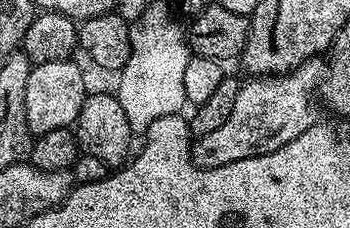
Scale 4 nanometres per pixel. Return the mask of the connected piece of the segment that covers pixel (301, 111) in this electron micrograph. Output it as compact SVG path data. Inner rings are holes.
M321 59L305 60L300 67L292 72L284 72L281 76L260 76L250 78L250 81L243 83L236 94L232 114L224 126L212 130L212 134L204 134L193 141L190 153L194 164L201 168L219 168L228 166L228 162L240 162L244 158L256 158L264 154L272 154L280 150L280 146L288 146L292 138L300 138L308 126L312 126L316 119L314 113L314 100L316 104L316 93L324 79L324 64Z

